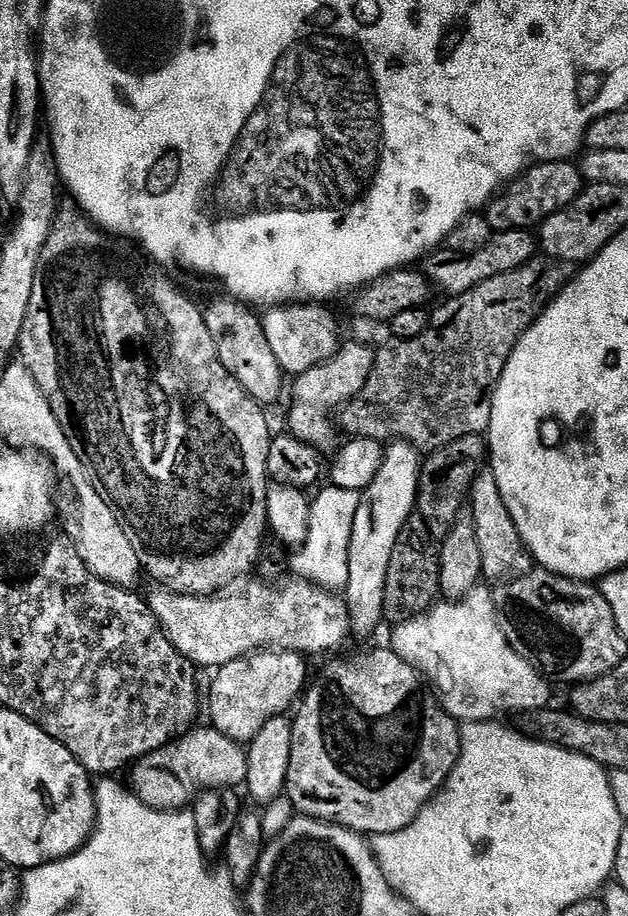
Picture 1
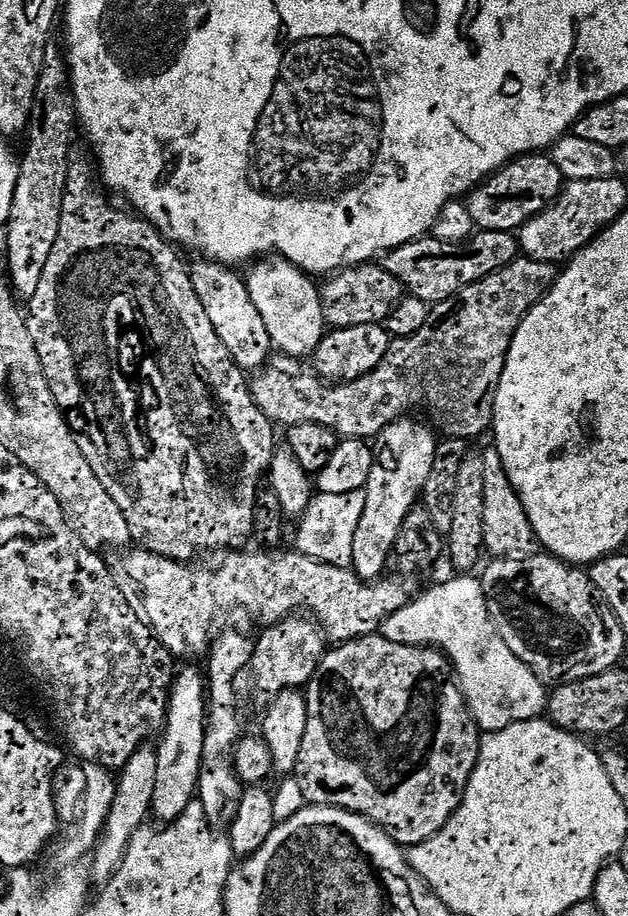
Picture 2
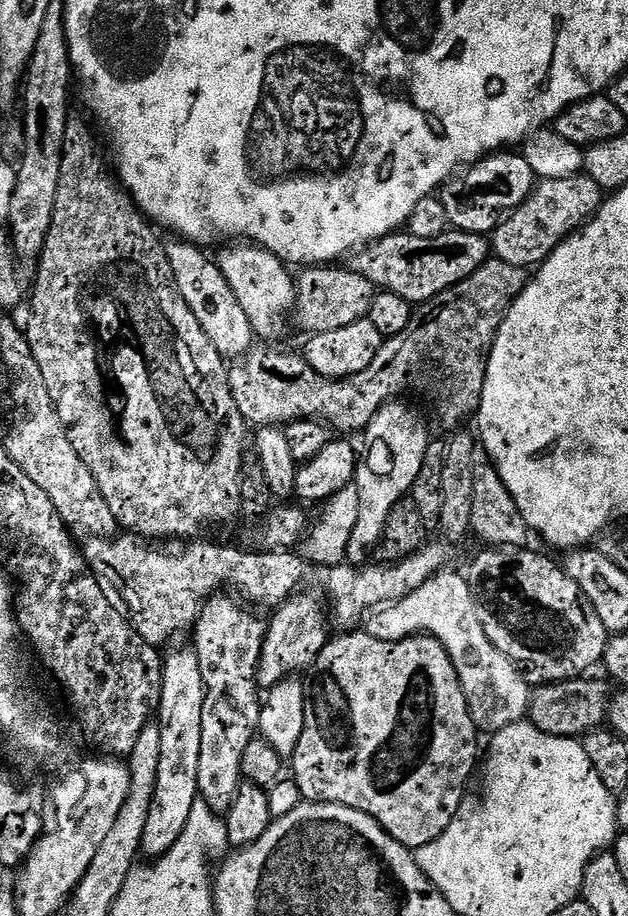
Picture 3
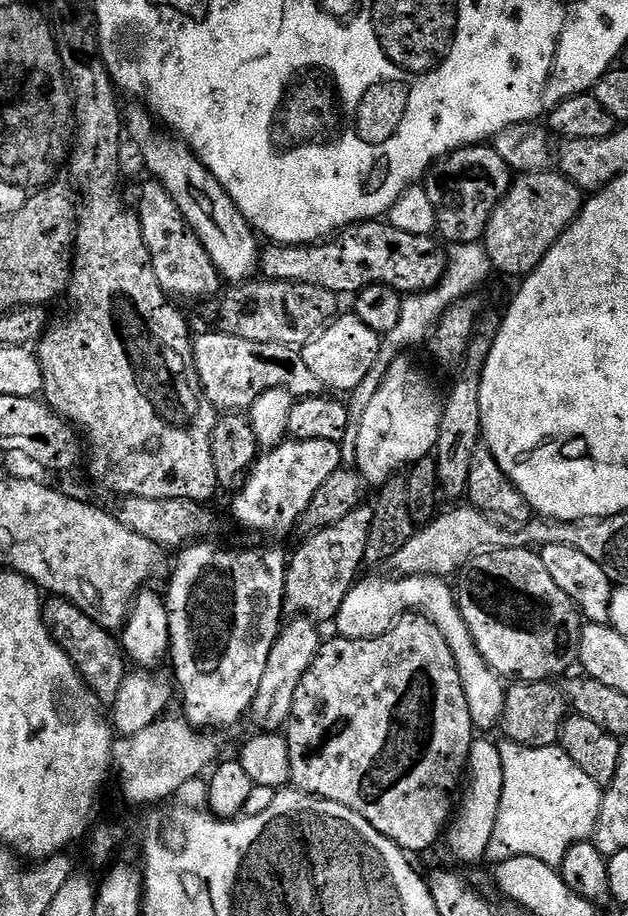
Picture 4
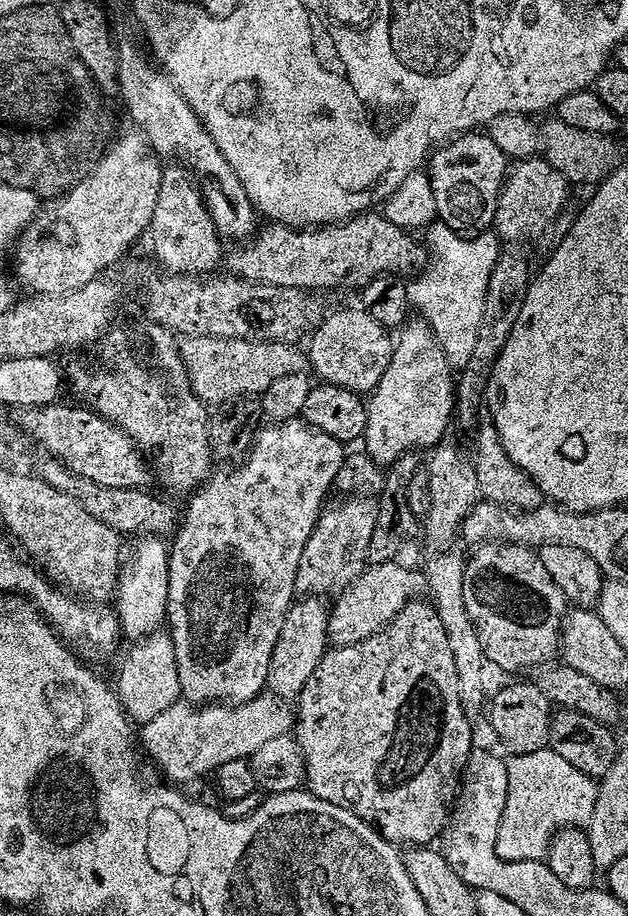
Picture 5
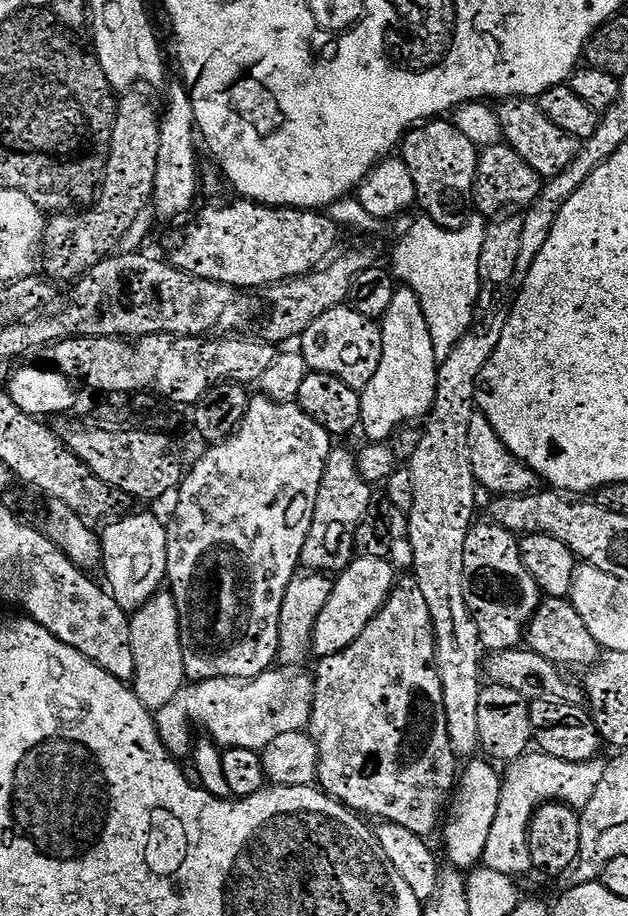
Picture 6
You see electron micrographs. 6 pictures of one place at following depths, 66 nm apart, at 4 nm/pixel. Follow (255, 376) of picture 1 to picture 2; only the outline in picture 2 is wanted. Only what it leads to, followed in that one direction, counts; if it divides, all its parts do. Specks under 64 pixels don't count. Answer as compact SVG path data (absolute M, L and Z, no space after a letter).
M203 262L204 264L191 265L190 278L194 286L195 293L198 294L198 300L202 303L206 314L209 315L210 322L214 325L215 333L226 350L232 353L232 360L245 372L259 371L266 363L268 354L273 353L272 339L269 331L266 330L266 324L258 312L258 308L252 302L252 296L249 294L248 285L242 276L238 276L235 269L225 266L219 262Z

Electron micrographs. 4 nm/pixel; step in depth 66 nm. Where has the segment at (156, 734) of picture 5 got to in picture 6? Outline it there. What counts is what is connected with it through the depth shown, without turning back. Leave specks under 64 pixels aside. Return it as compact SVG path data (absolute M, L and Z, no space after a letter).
M284 666L271 668L249 681L237 682L227 677L185 684L166 706L155 711L154 719L161 744L167 749L170 756L181 758L180 756L186 755L187 757L194 744L194 737L192 738L192 725L194 725L204 727L207 732L205 735L222 750L249 750L259 753L277 737L285 733L307 729L308 719L312 713L313 681L311 679L292 680L292 673L295 670L295 667Z

